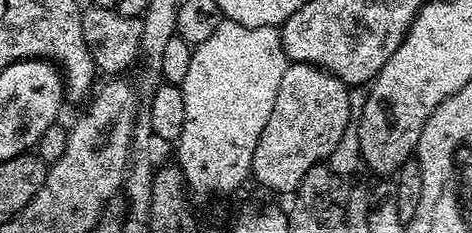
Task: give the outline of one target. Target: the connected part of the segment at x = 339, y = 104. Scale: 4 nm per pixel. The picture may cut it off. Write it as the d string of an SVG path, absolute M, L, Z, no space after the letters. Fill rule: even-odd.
M288 63L273 114L261 130L257 150L253 150L251 176L259 184L275 192L294 193L313 166L324 163L352 123L349 110L348 85L342 84L332 72L312 64Z

